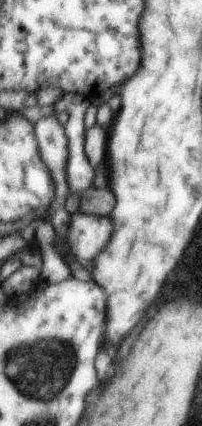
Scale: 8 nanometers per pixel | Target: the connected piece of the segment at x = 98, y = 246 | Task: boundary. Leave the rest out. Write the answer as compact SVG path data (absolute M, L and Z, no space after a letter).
M74 212L71 219L65 235L66 241L62 243L60 237L56 237L53 245L56 245L60 255L64 255L64 249L68 249L68 255L74 259L92 263L108 245L114 225L108 217L86 215L84 212Z

